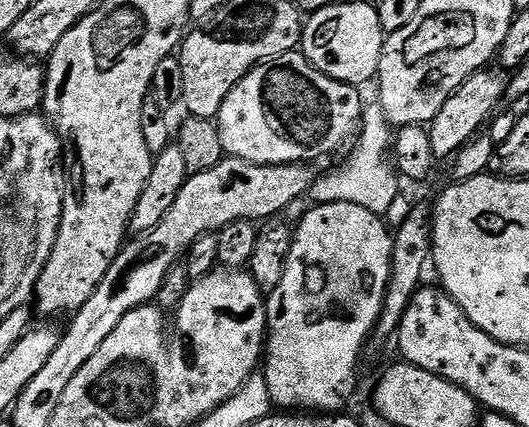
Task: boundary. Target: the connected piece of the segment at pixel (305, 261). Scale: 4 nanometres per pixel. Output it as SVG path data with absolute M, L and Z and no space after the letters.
M327 203L326 205L314 205L313 209L310 210L308 214L299 222L296 226L294 235L293 235L293 246L291 247L291 255L287 259L287 271L283 271L283 283L279 283L279 287L275 291L275 297L277 297L277 313L275 309L275 319L270 320L269 328L267 330L267 340L265 342L265 354L263 357L263 372L265 374L265 382L267 383L267 391L269 392L270 402L274 406L277 405L278 410L281 411L337 411L341 404L348 399L349 396L353 393L353 388L357 385L357 364L361 361L361 348L366 344L370 344L371 338L373 336L373 329L377 325L377 320L381 314L381 308L385 302L385 296L387 295L387 289L389 287L389 277L393 274L393 239L394 234L391 232L391 229L388 229L384 225L385 221L382 220L380 216L372 213L367 210L366 207L361 207L355 203Z

